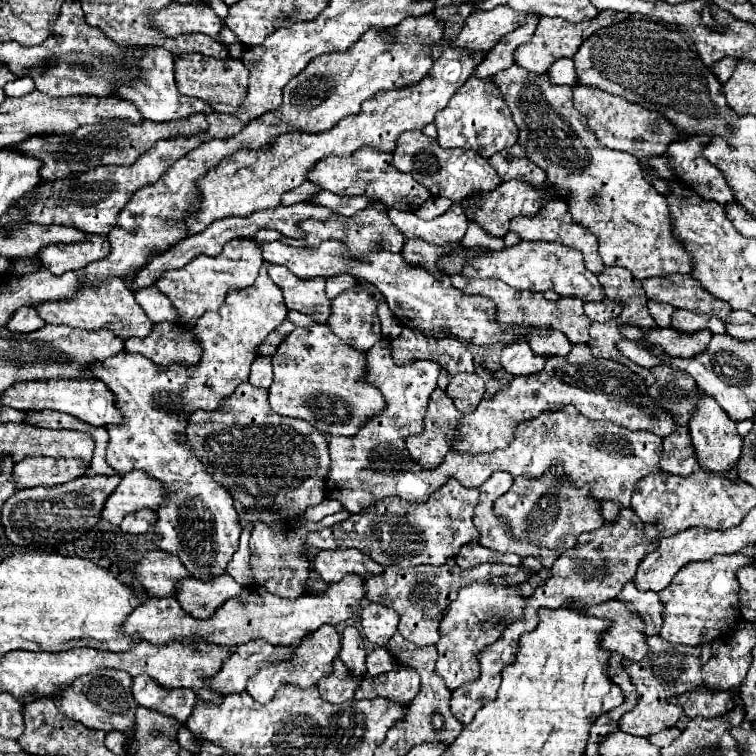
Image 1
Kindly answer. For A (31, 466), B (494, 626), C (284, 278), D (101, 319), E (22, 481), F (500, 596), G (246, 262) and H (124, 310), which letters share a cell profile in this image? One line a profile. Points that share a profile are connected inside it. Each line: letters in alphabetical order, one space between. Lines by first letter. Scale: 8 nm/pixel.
A E
B F
C
D H
G

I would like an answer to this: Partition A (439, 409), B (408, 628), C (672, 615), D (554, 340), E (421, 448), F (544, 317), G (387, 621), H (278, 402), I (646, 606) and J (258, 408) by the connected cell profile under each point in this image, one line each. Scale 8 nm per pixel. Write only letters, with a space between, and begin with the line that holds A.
A E
B
C
D
F
G
H
I
J

